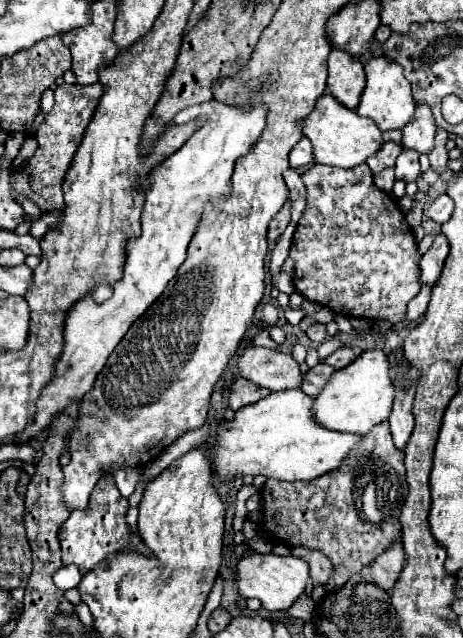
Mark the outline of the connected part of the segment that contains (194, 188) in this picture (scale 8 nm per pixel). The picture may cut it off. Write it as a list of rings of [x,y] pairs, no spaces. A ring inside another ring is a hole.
[[[211,99],[175,115],[171,121],[173,125],[185,125],[197,117],[205,117],[205,121],[177,153],[151,171],[151,187],[145,191],[147,199],[141,215],[143,231],[139,237],[131,237],[127,241],[123,279],[113,285],[113,295],[103,303],[95,303],[91,297],[85,297],[85,301],[79,301],[79,305],[69,311],[69,317],[65,319],[63,355],[57,361],[53,379],[37,401],[35,423],[19,437],[21,441],[37,437],[41,431],[45,431],[53,415],[63,411],[69,399],[83,399],[107,363],[107,357],[133,325],[133,321],[147,311],[147,307],[175,277],[179,265],[185,261],[187,245],[199,227],[205,207],[215,205],[213,199],[223,199],[231,193],[229,179],[233,175],[233,167],[237,159],[247,155],[261,137],[265,129],[265,113],[267,107],[263,103],[237,107]]]

